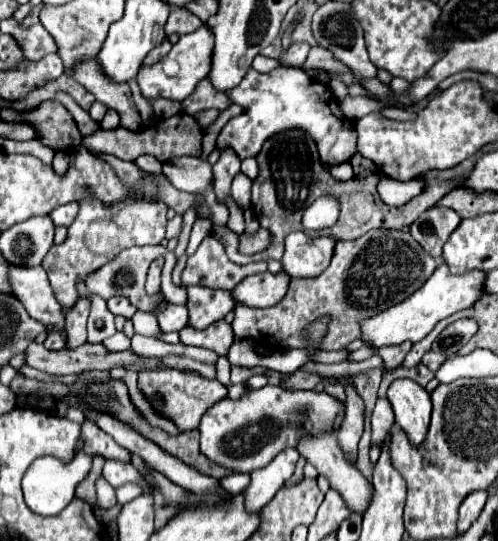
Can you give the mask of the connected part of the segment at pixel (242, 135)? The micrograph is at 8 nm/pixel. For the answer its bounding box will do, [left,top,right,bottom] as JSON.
[216,67,358,169]

